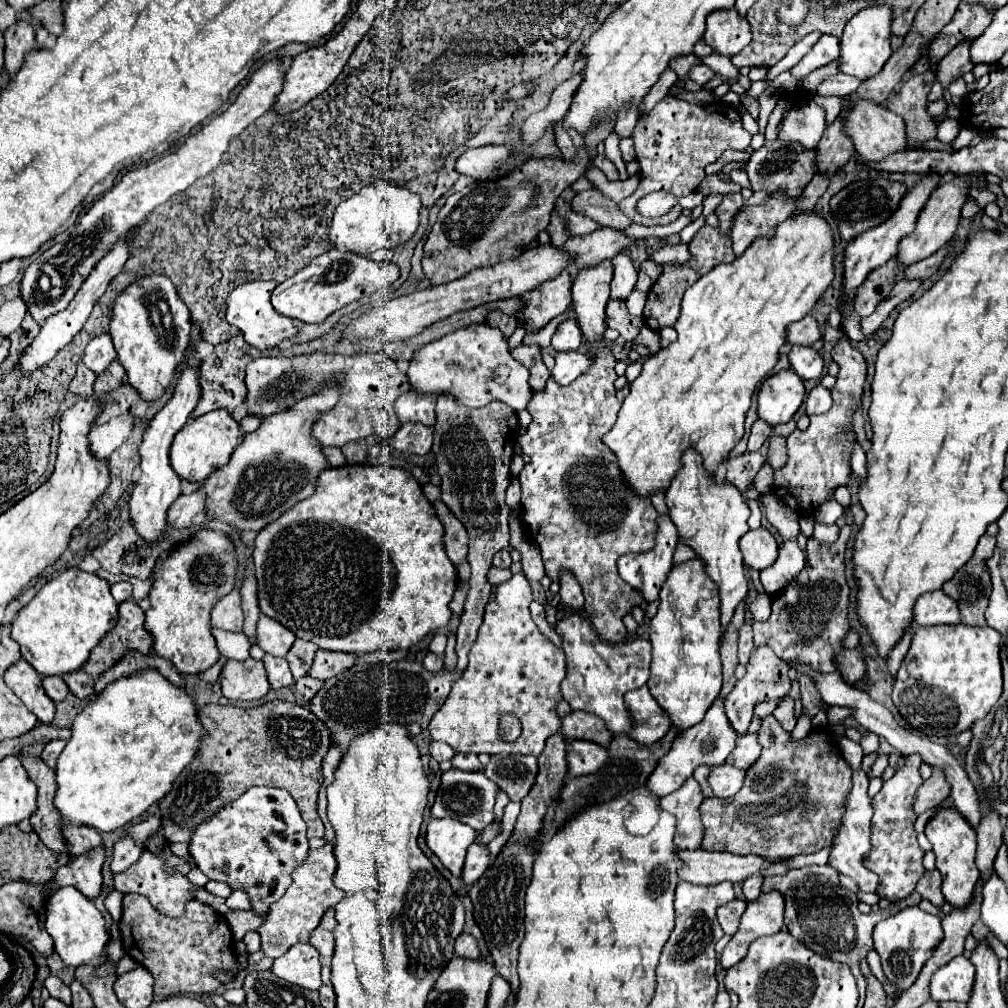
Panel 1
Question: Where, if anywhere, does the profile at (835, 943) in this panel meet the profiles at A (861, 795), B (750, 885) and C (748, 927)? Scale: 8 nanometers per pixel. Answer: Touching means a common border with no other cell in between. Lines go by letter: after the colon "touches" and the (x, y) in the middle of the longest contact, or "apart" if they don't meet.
A: touches (834, 867)
B: touches (761, 885)
C: touches (783, 898)

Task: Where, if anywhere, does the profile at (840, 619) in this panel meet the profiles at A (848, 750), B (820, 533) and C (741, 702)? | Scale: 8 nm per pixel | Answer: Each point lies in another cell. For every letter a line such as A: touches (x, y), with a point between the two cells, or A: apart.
A: apart
B: touches (826, 544)
C: touches (773, 652)

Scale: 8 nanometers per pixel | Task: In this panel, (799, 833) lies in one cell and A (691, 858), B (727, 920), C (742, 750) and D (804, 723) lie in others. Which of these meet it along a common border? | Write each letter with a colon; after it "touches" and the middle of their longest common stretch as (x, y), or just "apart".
A: touches (739, 854)
B: apart
C: touches (759, 753)
D: touches (800, 738)

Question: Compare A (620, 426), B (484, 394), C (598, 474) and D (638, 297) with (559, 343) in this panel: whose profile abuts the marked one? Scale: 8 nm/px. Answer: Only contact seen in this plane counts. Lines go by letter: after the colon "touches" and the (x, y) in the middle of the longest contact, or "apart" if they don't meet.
A: apart
B: apart
C: touches (580, 330)
D: apart

